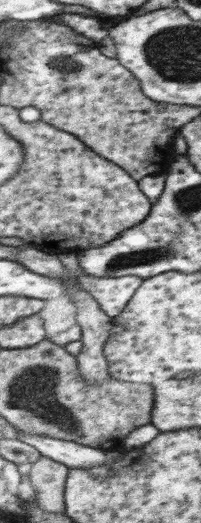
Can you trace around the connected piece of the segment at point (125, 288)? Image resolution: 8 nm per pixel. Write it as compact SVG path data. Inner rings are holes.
M77 263L80 285L91 292L101 304L101 309L112 318L120 316L145 281L139 276L100 278L89 275Z

